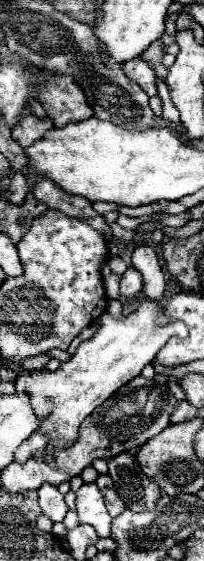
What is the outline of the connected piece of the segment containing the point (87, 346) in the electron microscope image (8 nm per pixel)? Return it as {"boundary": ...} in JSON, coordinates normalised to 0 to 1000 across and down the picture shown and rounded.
{"boundary":[[[716,535],[676,553],[637,556],[598,570],[559,570],[520,556],[480,592],[441,606],[402,610],[373,631],[333,645],[304,645],[284,660],[206,660],[88,670],[78,699],[118,699],[147,709],[157,731],[196,749],[176,770],[216,774],[235,791],[275,799],[363,791],[382,784],[392,752],[451,738],[461,727],[520,717],[578,692],[627,684],[627,677],[667,674],[716,649],[755,645],[755,635],[833,599],[922,599],[922,585],[902,585],[902,578],[843,574],[824,581],[765,581],[784,556],[794,545],[755,535]]]}

